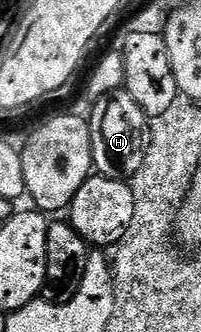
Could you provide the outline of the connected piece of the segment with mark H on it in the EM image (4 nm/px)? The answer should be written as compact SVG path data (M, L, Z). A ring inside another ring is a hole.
M121 88L112 94L102 96L98 104L90 110L90 140L92 141L92 165L95 173L102 178L122 178L130 180L142 168L144 153L148 147L148 123L146 112L138 108L134 96Z

